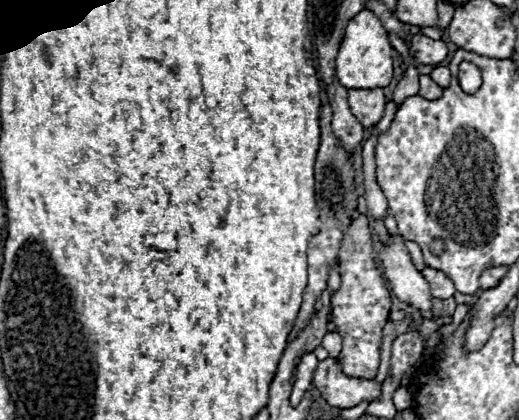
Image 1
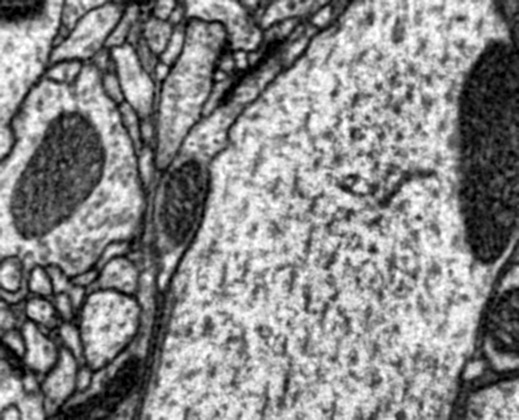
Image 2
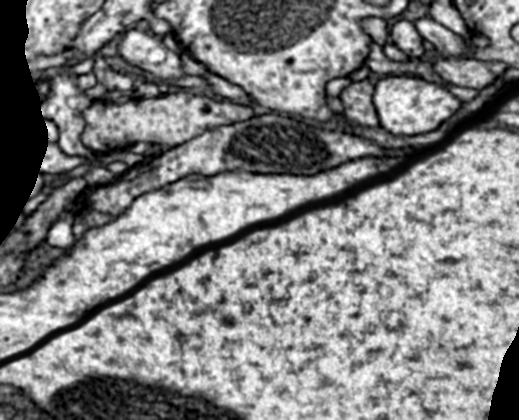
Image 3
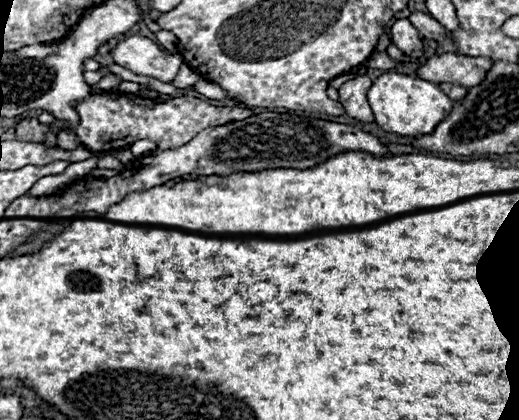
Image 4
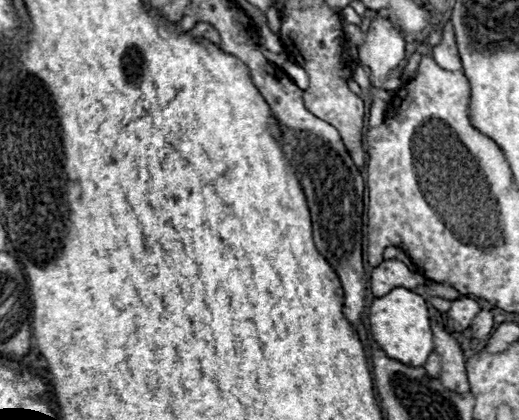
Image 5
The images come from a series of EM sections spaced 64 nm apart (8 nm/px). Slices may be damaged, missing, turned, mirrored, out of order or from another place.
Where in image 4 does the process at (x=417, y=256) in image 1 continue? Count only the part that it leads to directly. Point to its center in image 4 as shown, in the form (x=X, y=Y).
(x=186, y=78)

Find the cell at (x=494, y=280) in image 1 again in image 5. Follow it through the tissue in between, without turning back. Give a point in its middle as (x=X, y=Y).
(x=444, y=53)

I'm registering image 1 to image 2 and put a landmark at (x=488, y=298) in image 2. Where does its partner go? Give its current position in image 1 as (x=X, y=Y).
(x=8, y=203)

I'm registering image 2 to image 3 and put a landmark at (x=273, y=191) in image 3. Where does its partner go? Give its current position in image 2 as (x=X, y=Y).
(x=227, y=197)

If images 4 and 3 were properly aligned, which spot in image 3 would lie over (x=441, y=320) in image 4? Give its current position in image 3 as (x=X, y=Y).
(x=440, y=315)

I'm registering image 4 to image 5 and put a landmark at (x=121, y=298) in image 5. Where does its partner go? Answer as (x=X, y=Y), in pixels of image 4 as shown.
(x=307, y=353)

